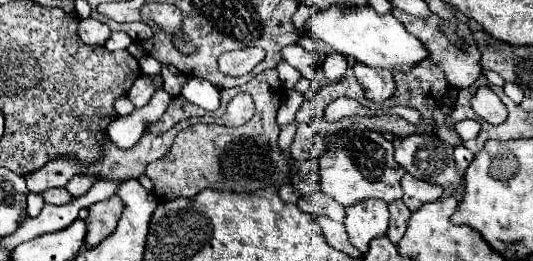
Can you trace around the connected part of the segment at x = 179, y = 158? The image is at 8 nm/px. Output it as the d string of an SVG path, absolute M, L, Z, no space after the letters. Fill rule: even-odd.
M271 68L253 76L243 86L243 90L249 92L255 100L255 116L247 124L243 124L241 128L223 128L215 124L189 126L179 134L179 142L175 138L169 154L163 160L151 162L147 166L145 176L149 176L151 181L157 180L153 182L153 192L159 202L175 200L179 196L191 198L205 188L253 192L275 182L277 186L289 184L291 162L277 148L279 126L275 122L275 116L281 106L281 98L285 98L285 88L279 80L277 70Z

